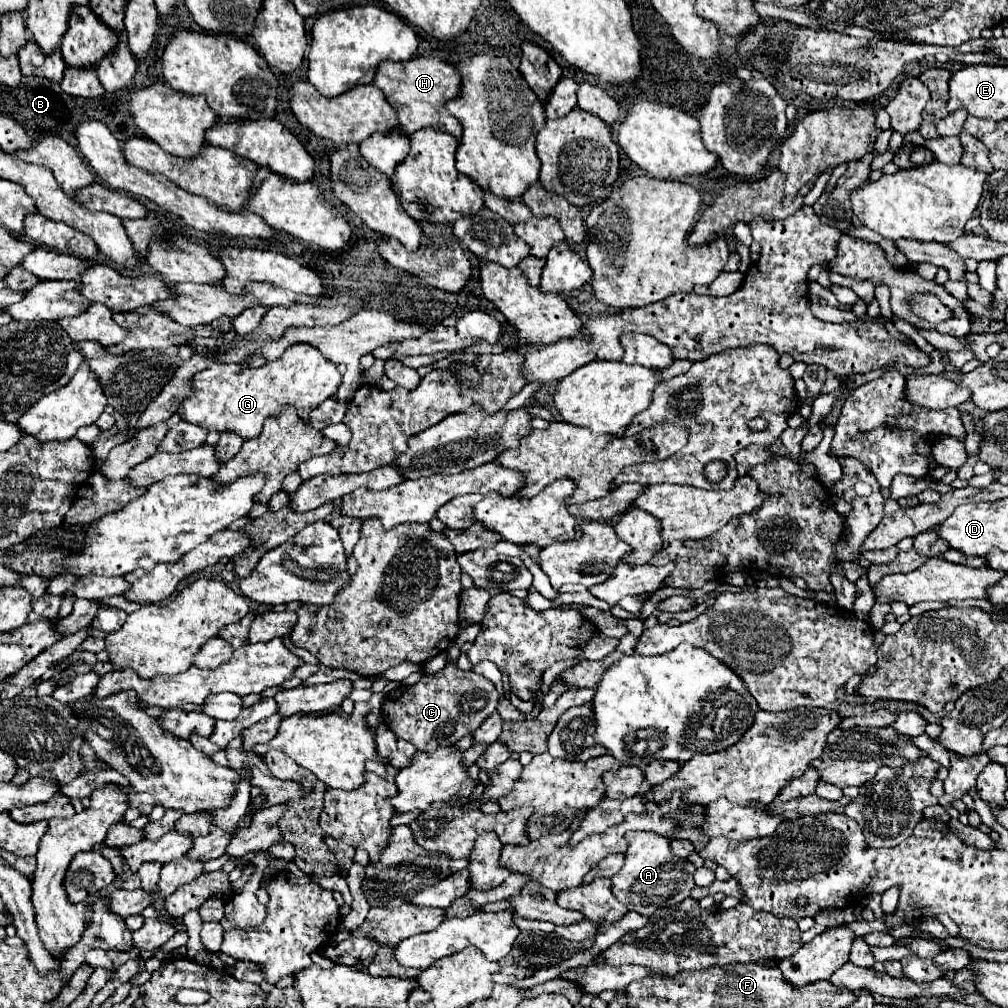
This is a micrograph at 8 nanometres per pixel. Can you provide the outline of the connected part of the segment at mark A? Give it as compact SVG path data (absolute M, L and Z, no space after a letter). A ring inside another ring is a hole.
M630 832L624 858L626 860L622 870L612 876L612 894L628 910L634 910L642 916L650 916L658 908L682 902L694 888L692 876L696 868L688 860L672 854L668 838L662 838L654 832Z

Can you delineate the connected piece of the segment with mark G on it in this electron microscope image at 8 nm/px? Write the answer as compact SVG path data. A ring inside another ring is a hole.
M296 344L290 346L276 362L268 362L262 368L250 368L244 366L240 370L240 364L212 364L208 370L198 372L192 376L190 386L192 386L192 396L184 398L176 410L176 414L190 424L202 426L208 432L218 430L218 432L234 432L238 436L242 436L244 440L256 438L262 430L262 424L266 418L278 418L284 410L284 406L294 406L298 412L298 418L306 420L310 416L310 412L324 400L328 400L330 396L336 394L338 386L342 382L340 372L336 370L336 364L328 362L322 358L322 354L308 344Z

